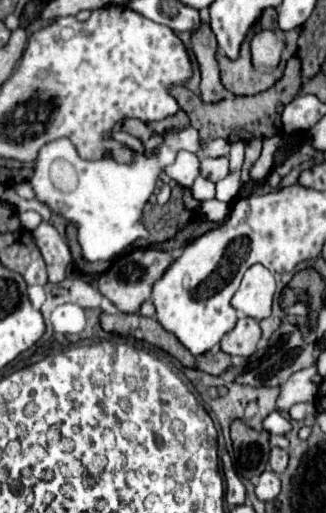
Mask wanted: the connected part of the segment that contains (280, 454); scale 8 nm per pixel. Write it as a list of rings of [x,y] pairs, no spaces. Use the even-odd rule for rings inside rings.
[[[274,447],[270,451],[270,467],[272,467],[272,471],[282,473],[286,469],[286,465],[288,465],[288,453],[284,449],[280,449],[280,447]]]

